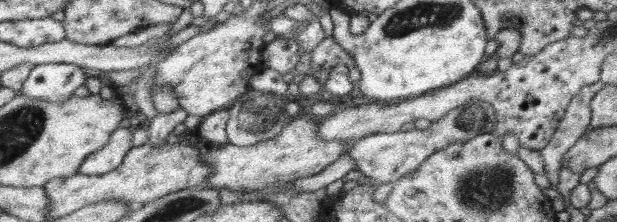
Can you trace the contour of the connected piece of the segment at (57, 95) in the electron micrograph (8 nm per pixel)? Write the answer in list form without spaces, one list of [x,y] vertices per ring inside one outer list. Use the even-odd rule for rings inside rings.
[[[71,63],[34,65],[19,94],[51,103],[63,103],[88,78],[82,69],[83,67]]]

